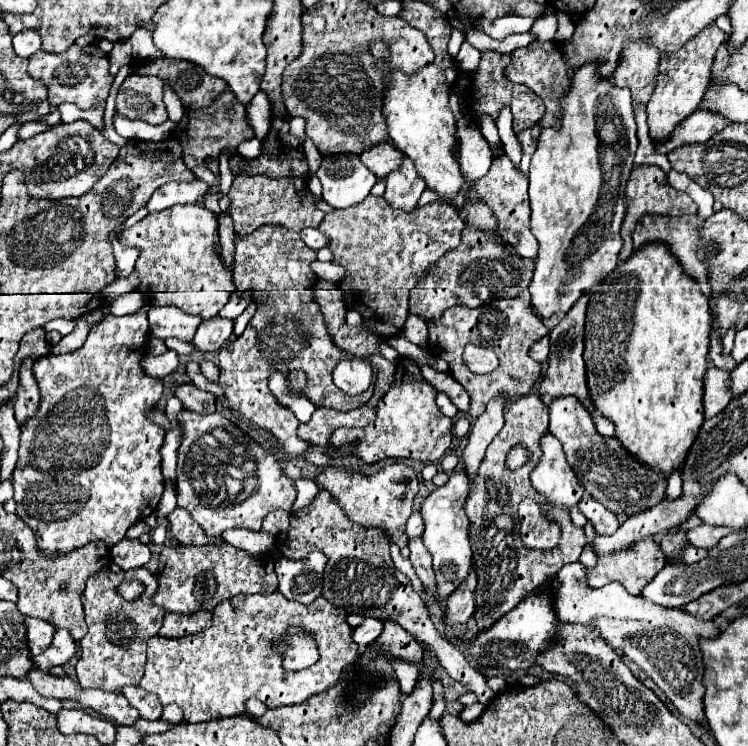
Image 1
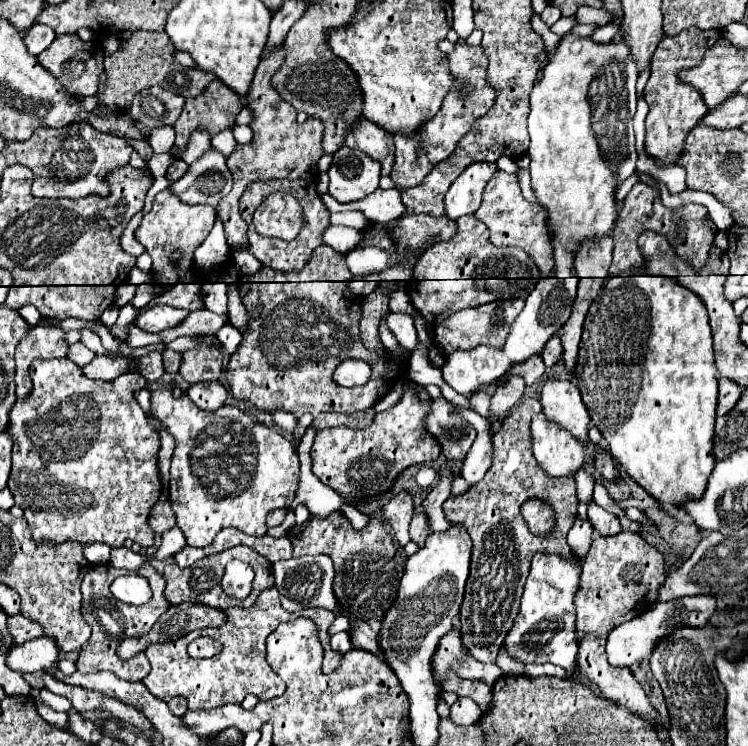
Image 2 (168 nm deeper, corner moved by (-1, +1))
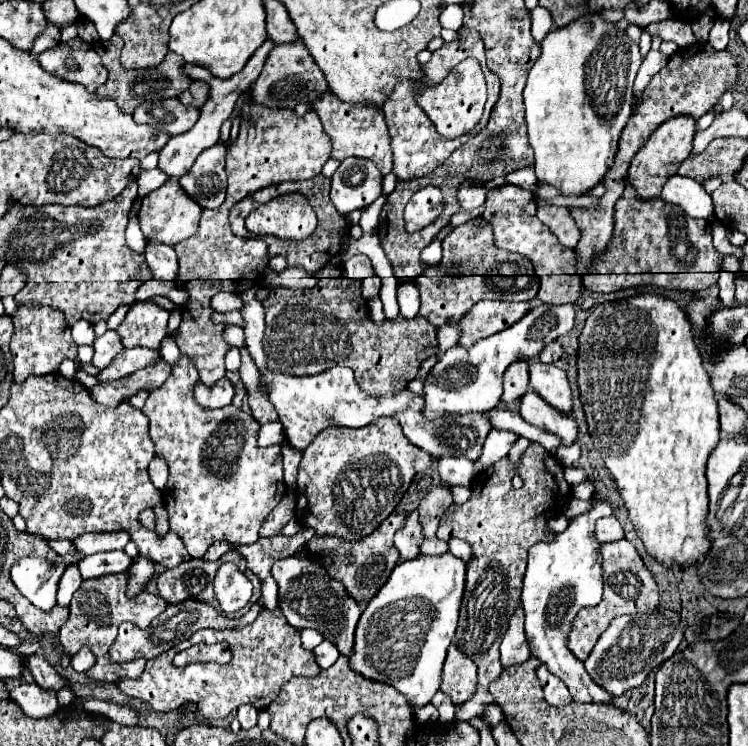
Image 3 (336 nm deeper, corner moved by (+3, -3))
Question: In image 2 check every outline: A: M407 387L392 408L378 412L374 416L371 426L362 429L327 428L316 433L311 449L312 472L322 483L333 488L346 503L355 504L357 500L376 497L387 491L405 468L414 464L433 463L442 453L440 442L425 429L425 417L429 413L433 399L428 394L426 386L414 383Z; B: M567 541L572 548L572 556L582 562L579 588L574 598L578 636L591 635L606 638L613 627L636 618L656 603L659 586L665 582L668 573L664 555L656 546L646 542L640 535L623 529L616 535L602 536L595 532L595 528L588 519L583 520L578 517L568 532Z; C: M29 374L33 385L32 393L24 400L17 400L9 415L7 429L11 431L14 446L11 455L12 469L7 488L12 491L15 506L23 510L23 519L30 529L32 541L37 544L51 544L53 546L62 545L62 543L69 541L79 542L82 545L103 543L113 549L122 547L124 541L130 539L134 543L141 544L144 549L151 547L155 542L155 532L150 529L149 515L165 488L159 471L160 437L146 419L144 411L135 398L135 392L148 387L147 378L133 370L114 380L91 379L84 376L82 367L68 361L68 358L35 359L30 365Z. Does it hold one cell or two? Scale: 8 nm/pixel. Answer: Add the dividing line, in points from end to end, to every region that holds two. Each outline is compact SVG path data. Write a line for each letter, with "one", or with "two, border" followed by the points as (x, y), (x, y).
A: one
B: two, border (594, 531), (588, 551), (582, 561)
C: one

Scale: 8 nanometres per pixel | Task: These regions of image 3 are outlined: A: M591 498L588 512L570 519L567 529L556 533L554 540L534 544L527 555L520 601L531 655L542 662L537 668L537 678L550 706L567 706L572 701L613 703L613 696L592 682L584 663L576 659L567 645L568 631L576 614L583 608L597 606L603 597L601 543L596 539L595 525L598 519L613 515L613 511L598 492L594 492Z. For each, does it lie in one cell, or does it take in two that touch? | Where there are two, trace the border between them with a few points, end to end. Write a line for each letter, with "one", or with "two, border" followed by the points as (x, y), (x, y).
A: two, border (542, 665), (565, 685), (573, 700)

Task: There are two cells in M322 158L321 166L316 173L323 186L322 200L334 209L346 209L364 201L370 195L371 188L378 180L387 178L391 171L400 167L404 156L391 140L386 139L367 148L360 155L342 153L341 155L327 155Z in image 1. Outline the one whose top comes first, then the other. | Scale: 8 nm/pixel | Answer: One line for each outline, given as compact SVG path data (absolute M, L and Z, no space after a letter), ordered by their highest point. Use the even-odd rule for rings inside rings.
M386 139L360 153L360 158L378 180L381 180L387 178L387 175L395 168L400 167L404 156L391 140Z
M342 153L322 157L316 176L323 186L323 199L334 209L346 209L370 195L378 178L361 162L360 155Z

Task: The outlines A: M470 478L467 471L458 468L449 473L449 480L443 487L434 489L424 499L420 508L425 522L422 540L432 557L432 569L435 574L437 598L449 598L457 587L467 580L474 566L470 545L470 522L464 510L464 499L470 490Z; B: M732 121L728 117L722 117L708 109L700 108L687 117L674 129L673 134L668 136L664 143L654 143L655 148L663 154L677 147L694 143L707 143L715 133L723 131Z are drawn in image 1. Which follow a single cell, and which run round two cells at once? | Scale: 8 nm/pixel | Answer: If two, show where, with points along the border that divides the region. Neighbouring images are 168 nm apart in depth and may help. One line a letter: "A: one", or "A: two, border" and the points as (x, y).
A: one
B: one

